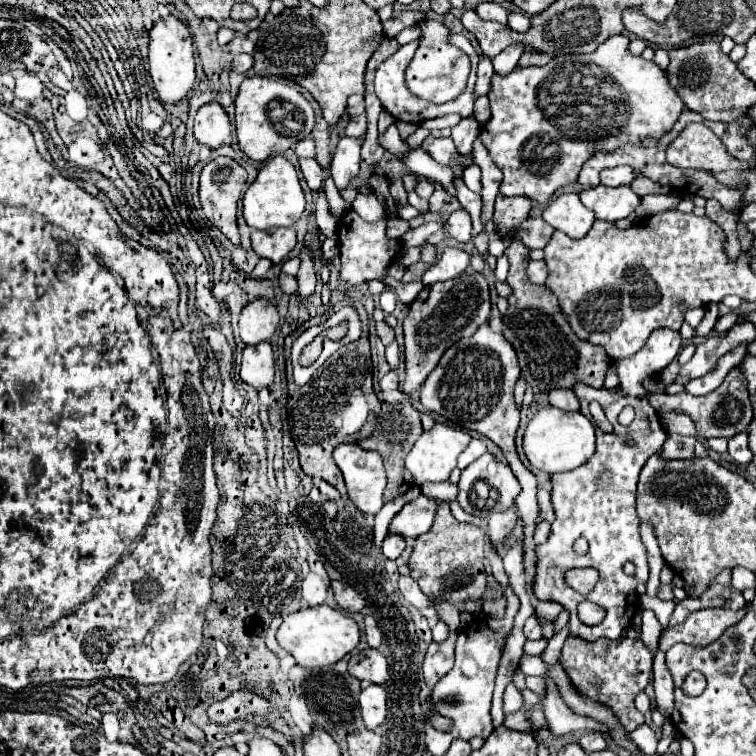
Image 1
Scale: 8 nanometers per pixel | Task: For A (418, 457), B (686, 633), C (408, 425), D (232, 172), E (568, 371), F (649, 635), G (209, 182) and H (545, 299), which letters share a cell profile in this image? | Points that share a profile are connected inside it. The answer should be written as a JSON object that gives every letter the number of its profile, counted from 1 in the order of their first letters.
{"A":1,"B":2,"C":3,"D":4,"E":5,"F":6,"G":4,"H":5}

